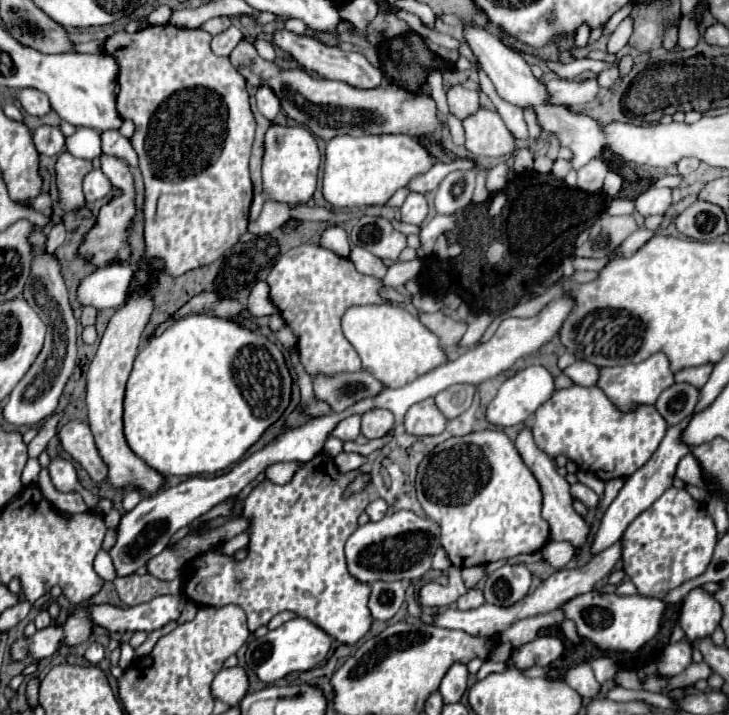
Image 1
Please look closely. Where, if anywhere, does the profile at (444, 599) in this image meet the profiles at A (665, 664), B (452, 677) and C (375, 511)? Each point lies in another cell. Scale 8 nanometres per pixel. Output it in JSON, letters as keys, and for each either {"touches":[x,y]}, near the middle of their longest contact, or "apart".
{"A":"apart","B":"apart","C":"apart"}

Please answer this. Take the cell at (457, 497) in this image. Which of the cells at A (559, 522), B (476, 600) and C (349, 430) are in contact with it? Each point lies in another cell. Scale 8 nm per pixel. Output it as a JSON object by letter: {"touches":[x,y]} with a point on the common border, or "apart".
{"A":{"touches":[539,487]},"B":"apart","C":"apart"}

